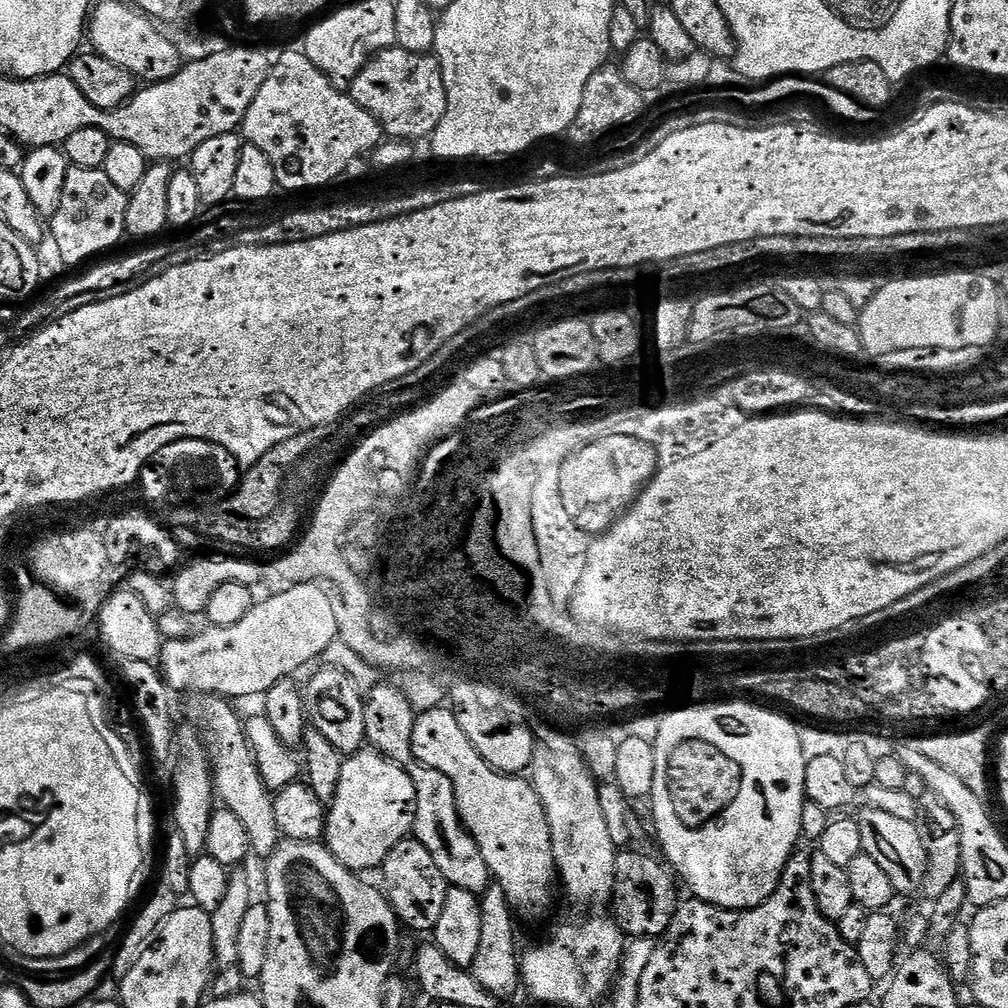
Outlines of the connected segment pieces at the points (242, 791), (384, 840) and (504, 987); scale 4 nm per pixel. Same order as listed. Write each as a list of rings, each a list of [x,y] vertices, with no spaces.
[[[204,696],[197,700],[200,701],[192,708],[192,720],[200,724],[204,734],[203,743],[210,757],[215,795],[219,803],[229,808],[242,821],[242,826],[246,826],[246,834],[250,834],[251,855],[261,858],[272,856],[282,842],[278,822],[274,822],[273,793],[268,791],[260,777],[256,759],[244,733],[244,720],[228,705],[231,703],[225,697]]]
[[[365,746],[345,759],[336,796],[326,811],[328,821],[323,843],[342,866],[357,874],[368,874],[364,872],[383,865],[386,854],[390,854],[398,842],[413,835],[416,817],[414,782],[402,766],[381,756],[375,748]]]
[[[493,886],[484,892],[484,895],[480,897],[480,909],[482,910],[482,934],[478,941],[478,954],[474,954],[470,971],[478,982],[478,986],[482,986],[482,990],[494,994],[497,1001],[504,1002],[522,988],[520,974],[522,956],[519,951],[516,953],[518,920],[506,894],[499,886]]]

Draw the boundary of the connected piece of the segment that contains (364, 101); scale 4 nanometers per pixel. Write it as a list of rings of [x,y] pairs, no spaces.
[[[390,47],[369,60],[368,64],[354,78],[350,85],[350,95],[362,110],[370,110],[374,118],[384,129],[385,137],[396,142],[417,142],[416,140],[427,141],[437,126],[444,120],[444,115],[448,109],[448,99],[446,98],[446,82],[442,78],[442,66],[435,55],[423,52],[414,54],[410,50],[402,50],[398,47]]]

